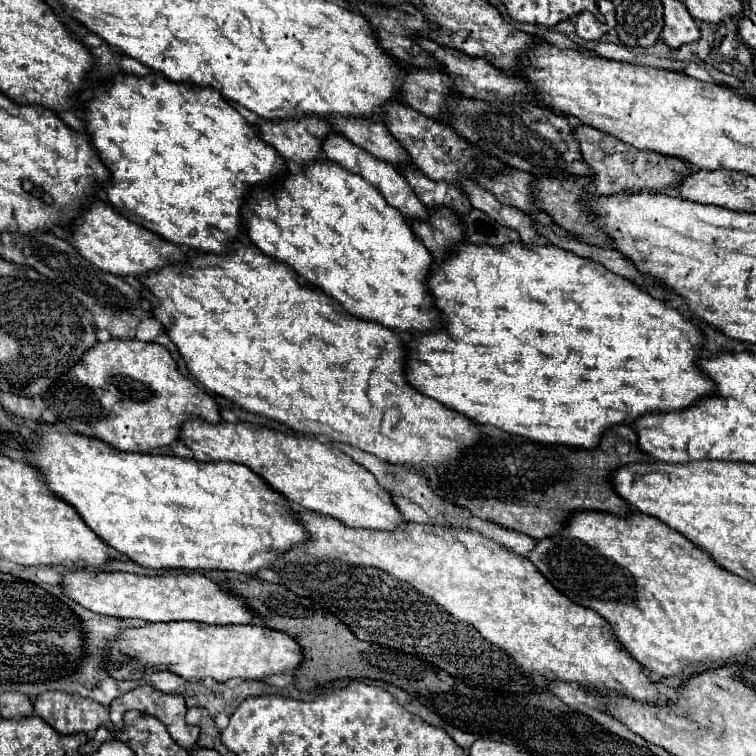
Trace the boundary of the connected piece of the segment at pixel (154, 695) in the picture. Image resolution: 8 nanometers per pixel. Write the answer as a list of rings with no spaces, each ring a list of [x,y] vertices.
[[[142,685],[134,691],[128,691],[126,695],[114,699],[110,705],[110,719],[118,729],[122,729],[122,715],[130,709],[138,709],[162,721],[172,739],[184,749],[192,749],[196,745],[200,729],[186,723],[186,705],[182,695],[162,693],[152,685]]]

